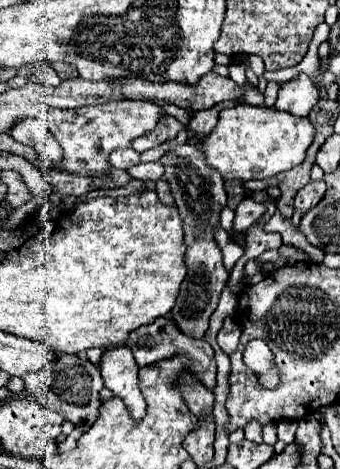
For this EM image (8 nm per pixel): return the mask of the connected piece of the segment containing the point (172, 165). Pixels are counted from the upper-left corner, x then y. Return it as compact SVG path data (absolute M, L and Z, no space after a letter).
M183 145L183 157L179 157L175 151L163 155L161 163L165 165L165 177L171 185L173 199L185 223L185 235L189 239L189 275L181 285L181 293L175 307L171 309L171 317L181 333L193 339L201 339L209 327L209 317L217 309L221 289L227 281L223 255L213 239L213 231L219 225L219 213L227 205L227 193L223 187L223 179L219 175L213 175L213 171L205 167L205 159L201 159L201 149L195 145Z

